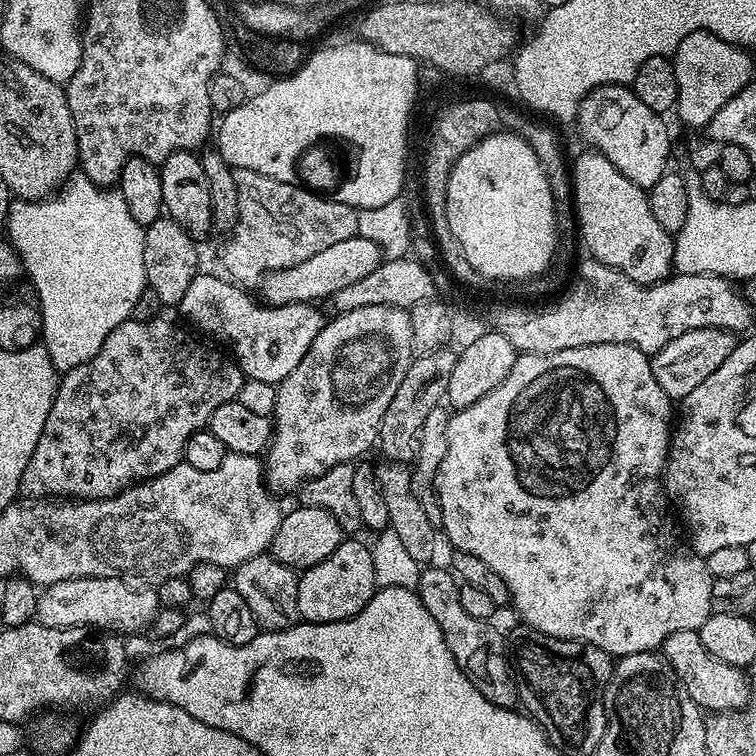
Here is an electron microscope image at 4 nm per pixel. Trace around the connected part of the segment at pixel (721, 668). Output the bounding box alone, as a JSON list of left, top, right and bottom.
[662,630,750,714]

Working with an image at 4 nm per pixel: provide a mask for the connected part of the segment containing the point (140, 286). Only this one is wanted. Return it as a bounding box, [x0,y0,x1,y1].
[6,174,148,374]

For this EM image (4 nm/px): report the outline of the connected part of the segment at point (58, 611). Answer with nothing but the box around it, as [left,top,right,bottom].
[35,578,161,634]

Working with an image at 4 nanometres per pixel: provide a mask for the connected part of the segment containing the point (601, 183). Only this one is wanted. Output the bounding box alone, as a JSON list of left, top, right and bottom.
[570,150,673,284]

